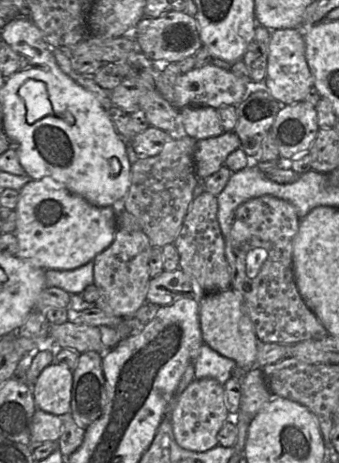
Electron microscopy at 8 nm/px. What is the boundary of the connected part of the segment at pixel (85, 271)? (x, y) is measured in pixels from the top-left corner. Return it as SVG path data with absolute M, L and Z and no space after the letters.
M93 261L73 270L46 270L46 287L58 287L69 294L82 294L84 289L94 283Z

